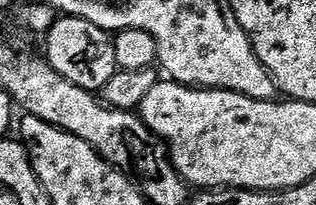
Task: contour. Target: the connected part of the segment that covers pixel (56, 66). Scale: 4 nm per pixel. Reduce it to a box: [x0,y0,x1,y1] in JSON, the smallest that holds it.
[43,16,118,92]

